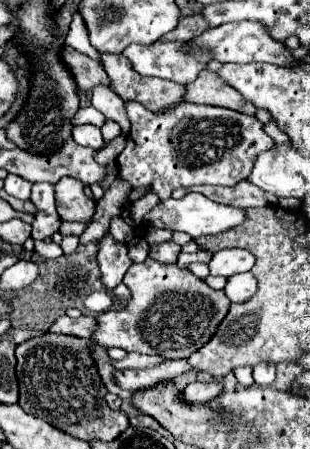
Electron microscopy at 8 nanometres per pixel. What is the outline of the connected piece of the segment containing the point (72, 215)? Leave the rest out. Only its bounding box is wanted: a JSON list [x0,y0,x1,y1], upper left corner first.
[54,178,96,222]

